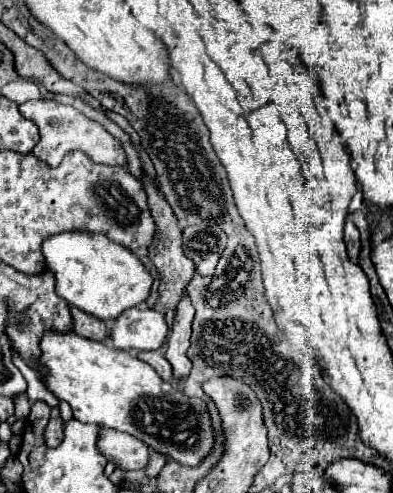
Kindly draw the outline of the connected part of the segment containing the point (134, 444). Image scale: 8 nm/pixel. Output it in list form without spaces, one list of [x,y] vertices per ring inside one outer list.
[[[102,429],[98,449],[108,461],[124,471],[144,469],[150,457],[148,447],[142,441],[136,441],[136,437],[128,437],[128,433],[114,429]]]

